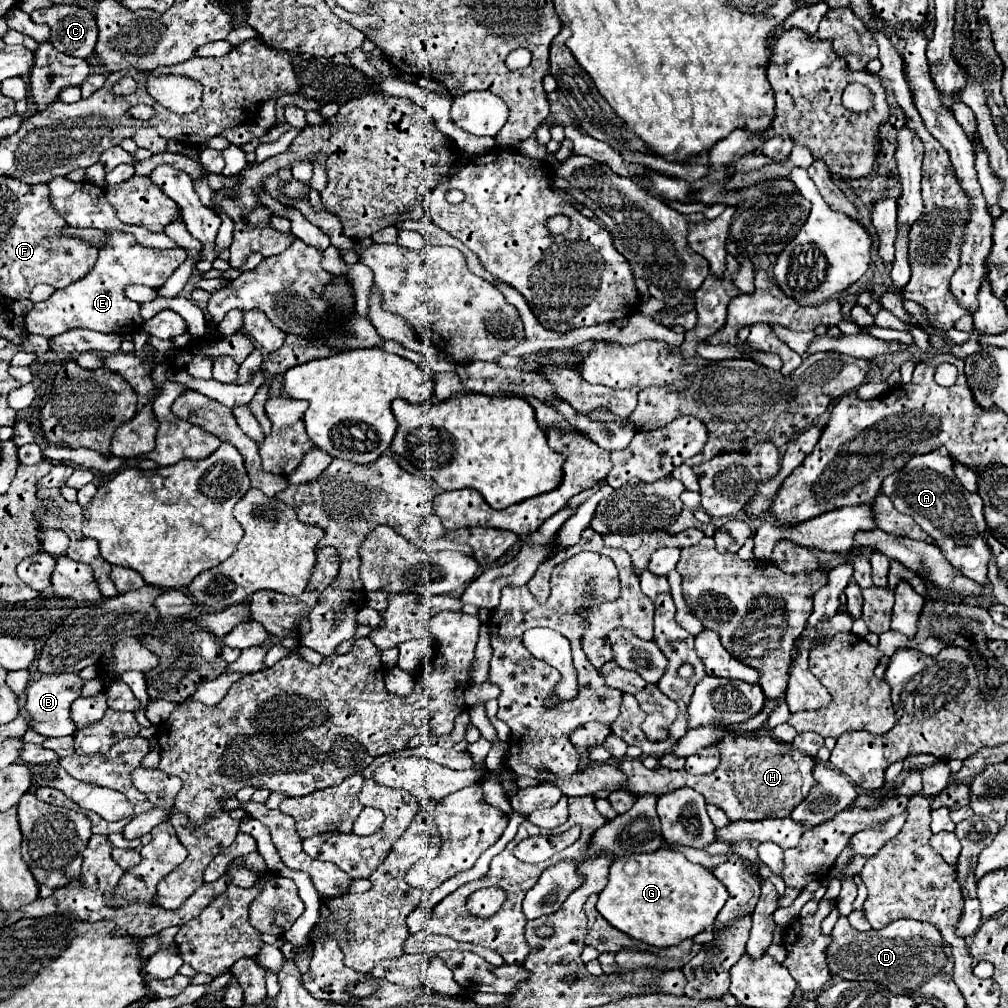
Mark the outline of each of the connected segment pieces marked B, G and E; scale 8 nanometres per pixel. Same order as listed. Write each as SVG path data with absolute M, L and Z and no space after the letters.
M76 673L40 675L36 681L32 681L26 689L26 705L24 705L28 711L28 719L32 721L30 727L44 737L72 735L76 731L76 725L70 719L70 705L74 699L80 697L82 685L84 685L84 681Z
M662 847L654 853L614 859L608 885L602 889L596 909L628 937L664 949L710 929L726 899L728 891L710 871L690 863L680 851Z
M110 231L108 243L100 251L96 267L84 279L72 283L62 291L54 291L54 295L42 303L36 303L32 311L24 315L24 325L28 333L42 335L52 339L56 335L66 333L68 329L92 329L100 333L118 333L130 335L142 329L144 321L140 317L140 303L134 303L124 297L124 287L132 283L146 283L150 287L160 287L164 281L186 261L184 249L152 249L142 247L128 233Z

